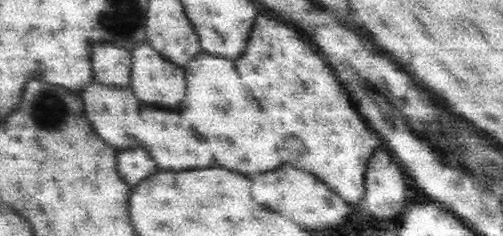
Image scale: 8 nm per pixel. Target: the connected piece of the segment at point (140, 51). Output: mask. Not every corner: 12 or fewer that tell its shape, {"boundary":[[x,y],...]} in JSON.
{"boundary":[[147,43],[132,51],[128,85],[150,105],[181,107],[185,66]]}

